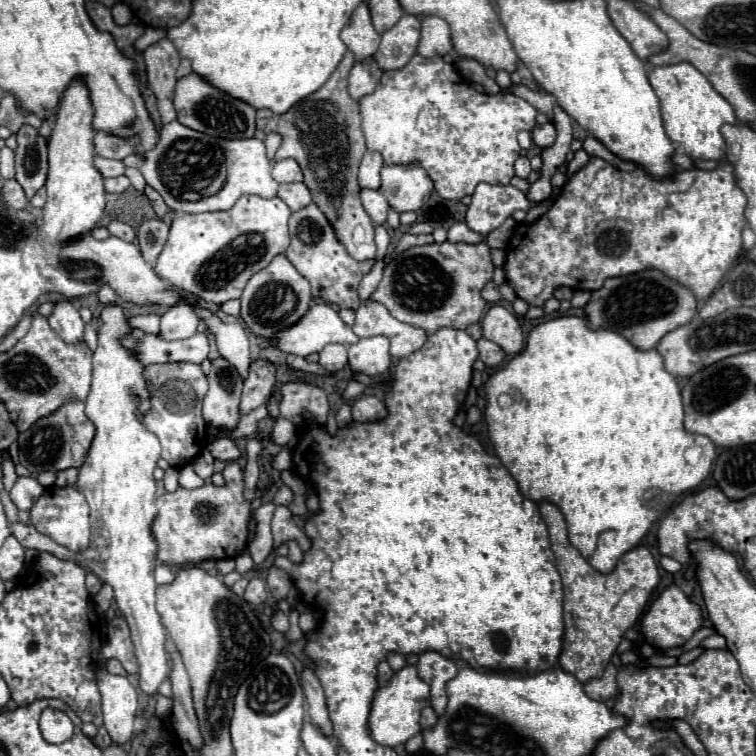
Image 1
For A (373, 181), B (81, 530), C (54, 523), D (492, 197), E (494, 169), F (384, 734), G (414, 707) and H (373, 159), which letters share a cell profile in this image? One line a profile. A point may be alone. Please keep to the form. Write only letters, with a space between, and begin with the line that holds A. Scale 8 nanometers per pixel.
A H
B C
D
E
F G

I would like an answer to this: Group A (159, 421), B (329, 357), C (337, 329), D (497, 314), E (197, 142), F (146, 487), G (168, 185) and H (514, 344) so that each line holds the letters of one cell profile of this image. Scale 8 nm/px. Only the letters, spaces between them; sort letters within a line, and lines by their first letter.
A
B
C
D H
E G
F

